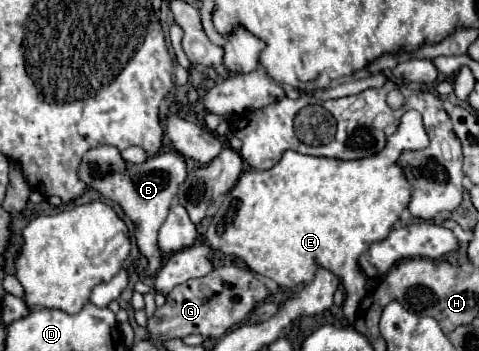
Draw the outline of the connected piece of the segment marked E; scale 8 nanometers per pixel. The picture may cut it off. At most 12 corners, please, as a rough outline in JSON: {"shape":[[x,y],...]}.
{"shape":[[406,111],[386,149],[286,151],[242,173],[214,251],[282,287],[320,267],[366,295],[358,257],[410,201],[396,159],[428,147]]}

